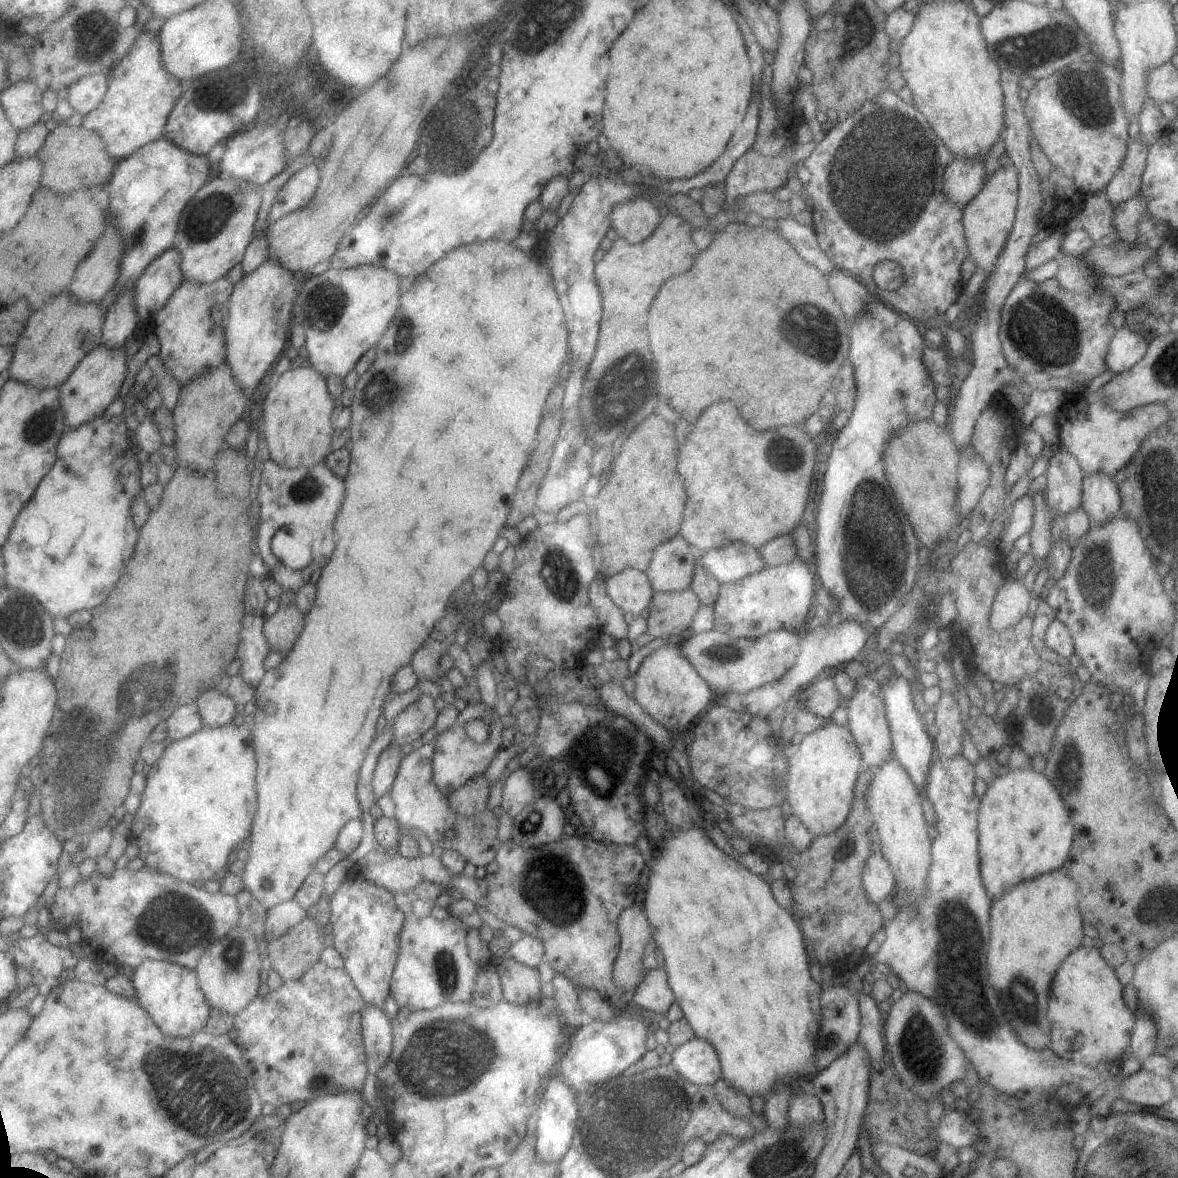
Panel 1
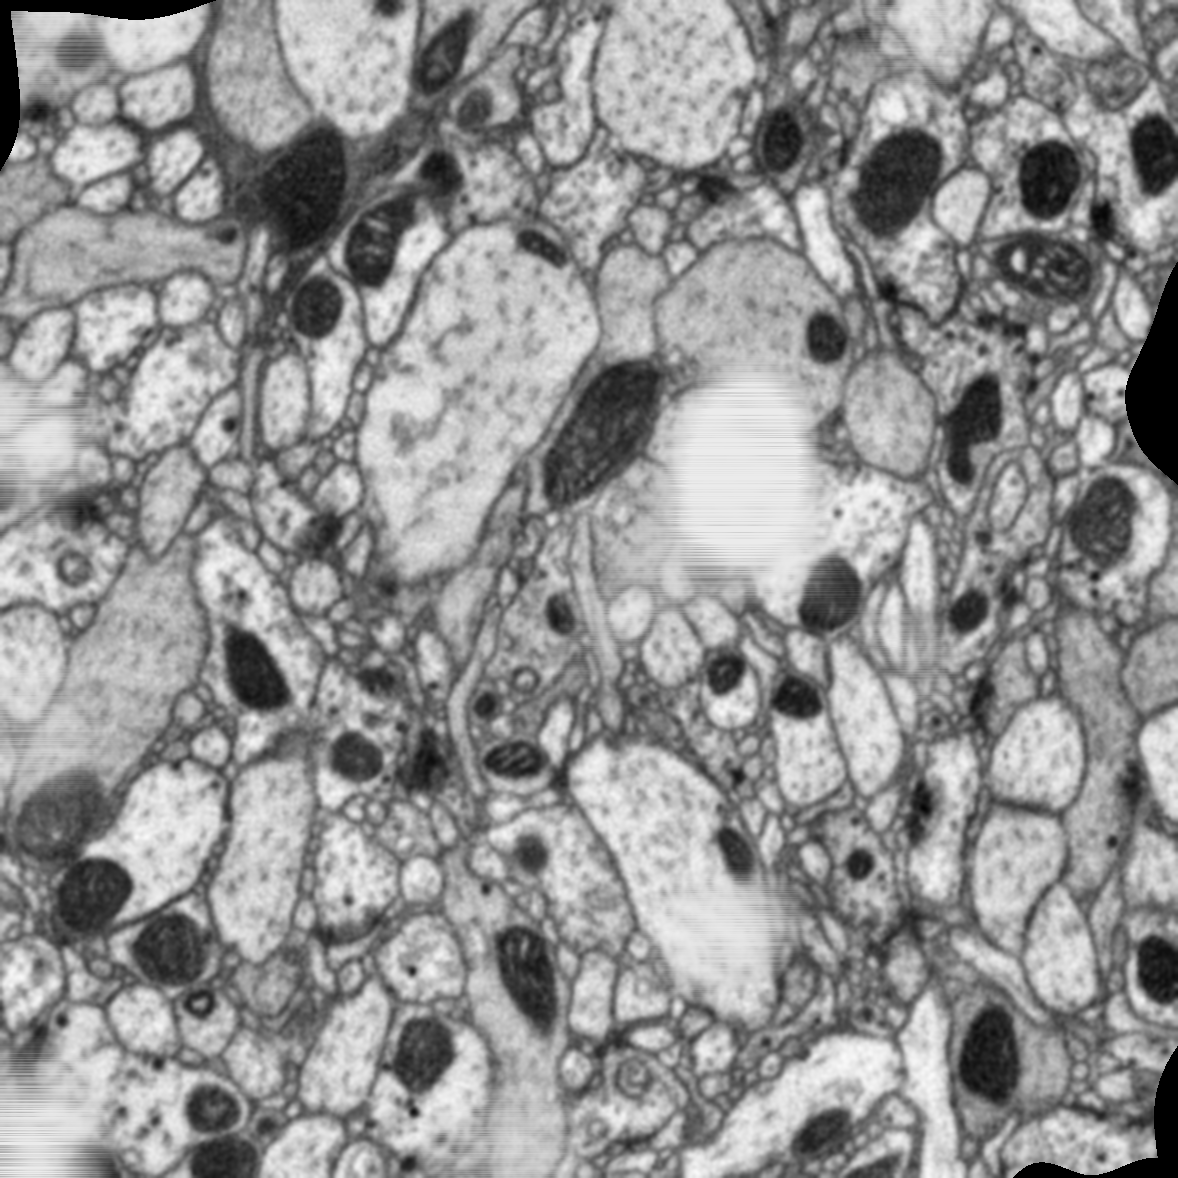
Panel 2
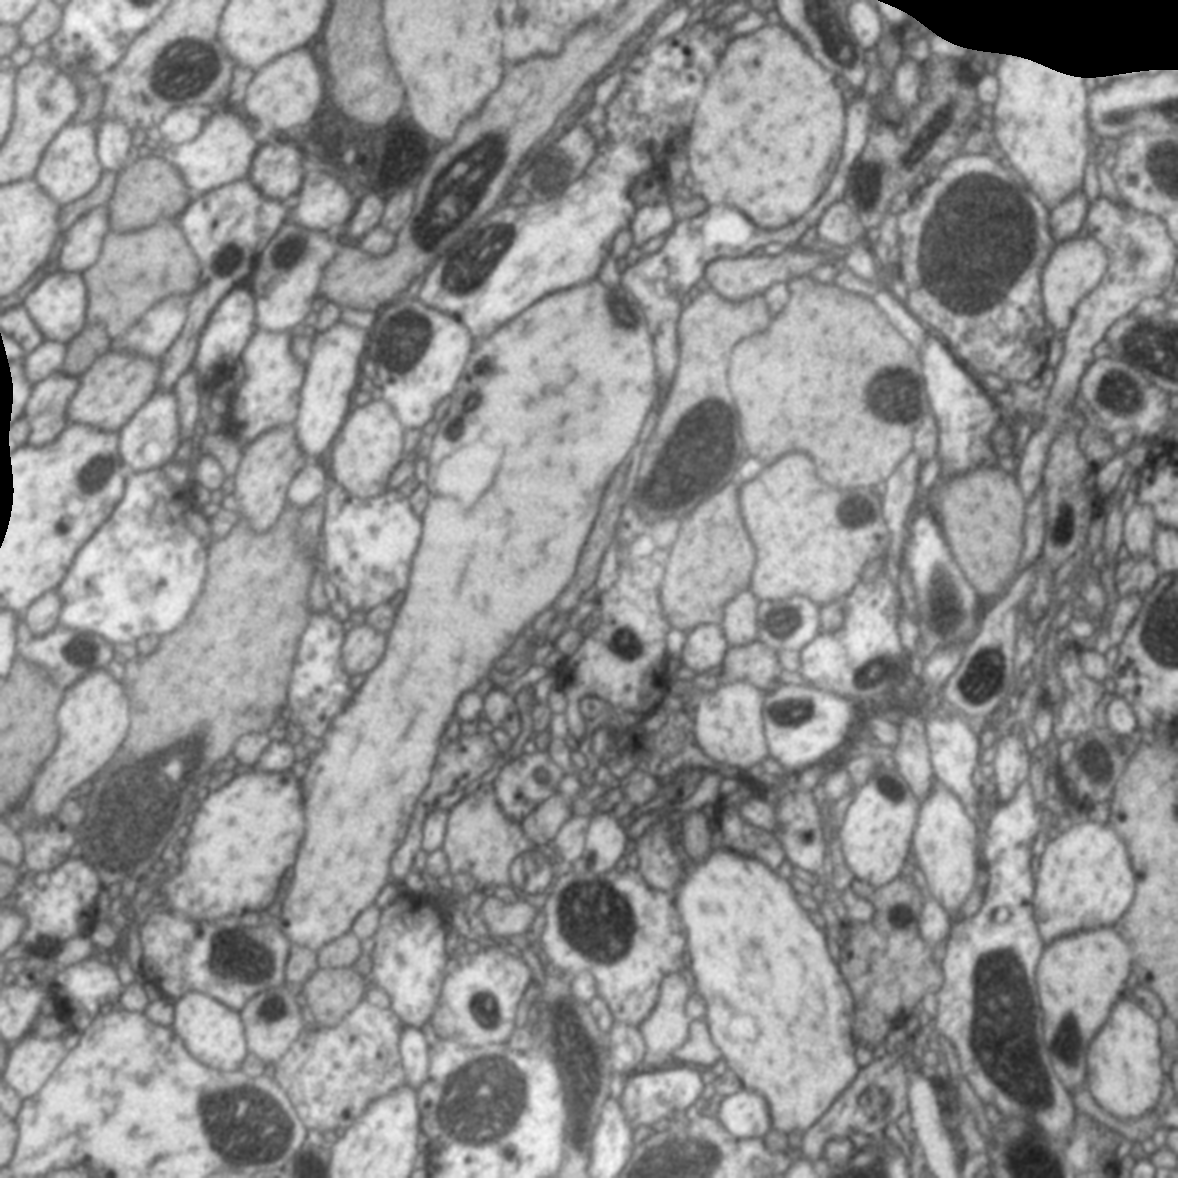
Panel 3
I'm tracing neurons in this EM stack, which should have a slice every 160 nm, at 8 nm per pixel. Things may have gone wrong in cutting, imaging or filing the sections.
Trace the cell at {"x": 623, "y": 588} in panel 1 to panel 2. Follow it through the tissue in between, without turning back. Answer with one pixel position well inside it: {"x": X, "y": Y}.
{"x": 630, "y": 613}

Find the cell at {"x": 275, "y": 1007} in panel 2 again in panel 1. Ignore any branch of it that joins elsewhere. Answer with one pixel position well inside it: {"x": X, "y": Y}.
{"x": 292, "y": 955}

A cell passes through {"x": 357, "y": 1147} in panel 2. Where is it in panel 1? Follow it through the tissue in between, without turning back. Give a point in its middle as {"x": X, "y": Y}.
{"x": 372, "y": 1173}

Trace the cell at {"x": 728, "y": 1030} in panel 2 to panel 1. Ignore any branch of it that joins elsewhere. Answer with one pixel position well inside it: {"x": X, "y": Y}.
{"x": 695, "y": 1060}

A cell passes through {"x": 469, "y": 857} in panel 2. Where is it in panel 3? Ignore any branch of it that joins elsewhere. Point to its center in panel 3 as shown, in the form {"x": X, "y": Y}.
{"x": 502, "y": 919}

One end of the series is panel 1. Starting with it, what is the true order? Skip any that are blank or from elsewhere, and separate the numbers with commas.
1, 3, 2

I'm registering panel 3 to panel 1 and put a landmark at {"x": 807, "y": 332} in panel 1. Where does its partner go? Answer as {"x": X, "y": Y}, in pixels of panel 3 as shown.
{"x": 888, "y": 392}

